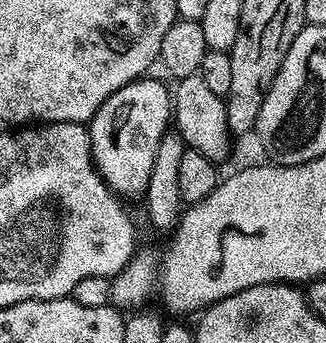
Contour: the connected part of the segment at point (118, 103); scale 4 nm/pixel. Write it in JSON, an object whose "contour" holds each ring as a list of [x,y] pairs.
{"contour":[[[146,75],[115,91],[115,95],[111,95],[111,99],[99,107],[87,125],[93,148],[93,164],[110,188],[121,195],[140,194],[149,184],[155,151],[159,151],[159,143],[171,125],[170,86],[165,86],[161,81],[152,81],[151,78]]]}

